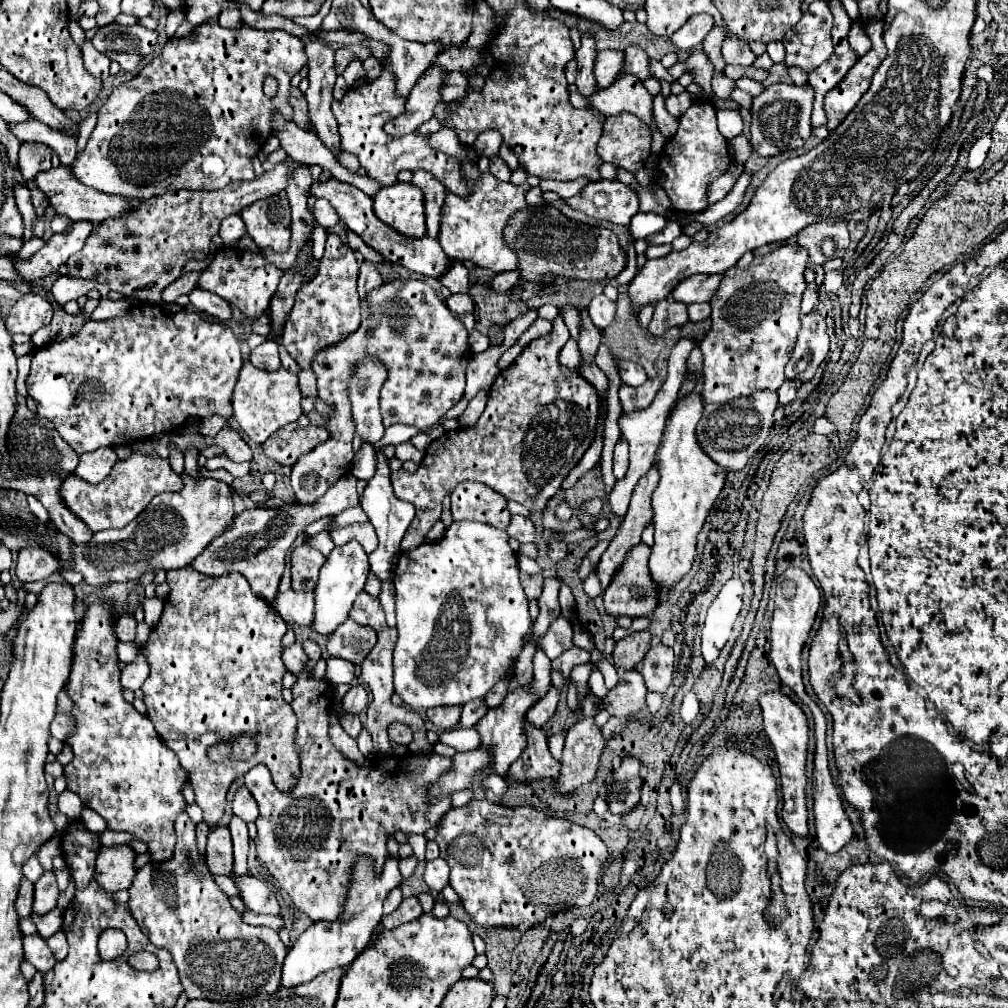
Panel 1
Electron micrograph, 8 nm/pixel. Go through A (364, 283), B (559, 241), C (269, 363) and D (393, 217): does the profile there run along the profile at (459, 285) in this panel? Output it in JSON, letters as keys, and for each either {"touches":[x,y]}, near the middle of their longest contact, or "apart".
{"A":"apart","B":"apart","C":"apart","D":"apart"}

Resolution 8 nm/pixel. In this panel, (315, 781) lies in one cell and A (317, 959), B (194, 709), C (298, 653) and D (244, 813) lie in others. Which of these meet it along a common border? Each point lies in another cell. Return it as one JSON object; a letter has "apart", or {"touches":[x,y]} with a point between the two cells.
{"A":{"touches":[352,880]},"B":{"touches":[299,758]},"C":{"touches":[306,655]},"D":{"touches":[255,800]}}

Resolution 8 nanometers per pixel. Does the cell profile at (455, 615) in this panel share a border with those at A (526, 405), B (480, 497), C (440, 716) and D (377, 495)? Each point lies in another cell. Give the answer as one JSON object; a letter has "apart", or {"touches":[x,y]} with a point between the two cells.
{"A":{"touches":[413,548]},"B":{"touches":[481,522]},"C":{"touches":[443,706]},"D":{"touches":[396,564]}}

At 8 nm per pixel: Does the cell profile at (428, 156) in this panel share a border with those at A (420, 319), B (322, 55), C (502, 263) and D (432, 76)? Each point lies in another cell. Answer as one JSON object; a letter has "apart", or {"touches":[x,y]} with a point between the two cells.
{"A":"apart","B":{"touches":[337,124]},"C":{"touches":[460,169]},"D":{"touches":[392,120]}}

